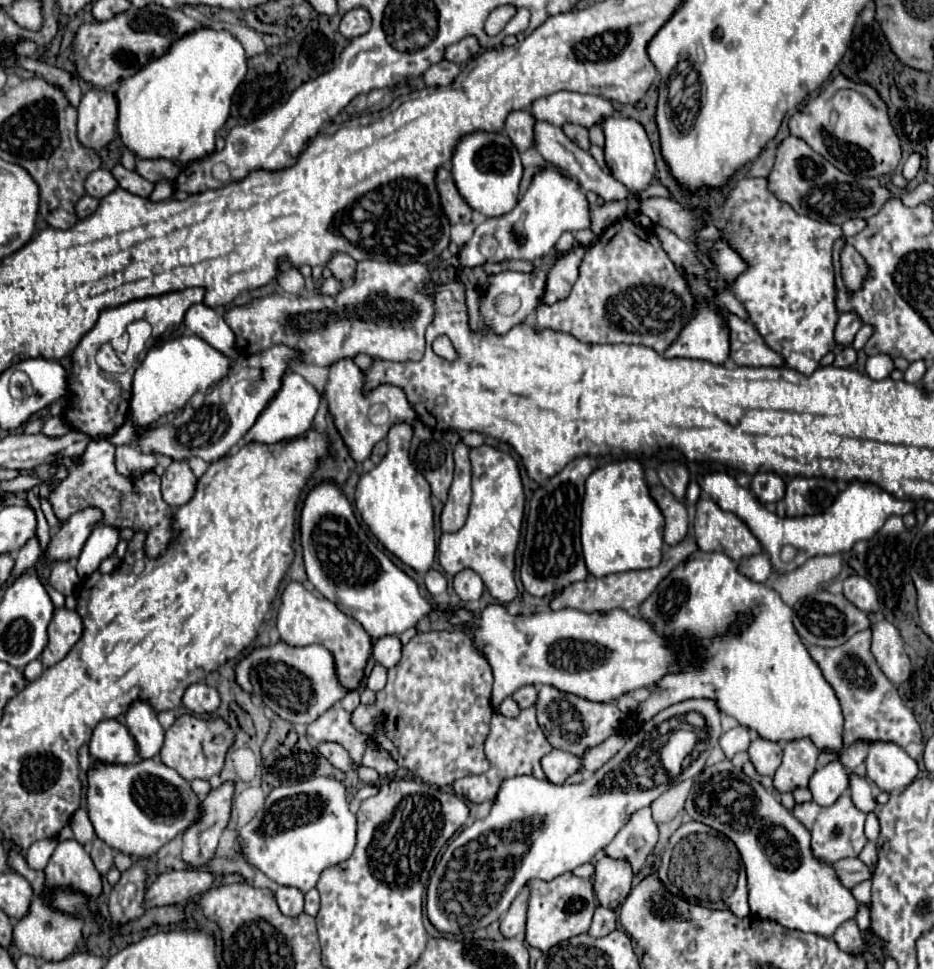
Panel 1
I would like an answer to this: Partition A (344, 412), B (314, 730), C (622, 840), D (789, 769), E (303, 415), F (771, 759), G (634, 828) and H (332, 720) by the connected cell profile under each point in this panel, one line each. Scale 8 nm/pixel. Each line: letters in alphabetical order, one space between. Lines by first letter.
A
B H
C G
D
E
F

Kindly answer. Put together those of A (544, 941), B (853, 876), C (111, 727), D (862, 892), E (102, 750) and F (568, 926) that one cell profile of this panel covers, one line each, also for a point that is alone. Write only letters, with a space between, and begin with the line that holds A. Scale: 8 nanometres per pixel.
A F
B
C E
D

